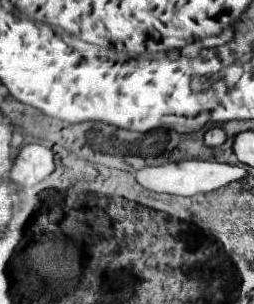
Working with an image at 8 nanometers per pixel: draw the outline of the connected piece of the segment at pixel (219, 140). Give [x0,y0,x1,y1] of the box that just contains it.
[205,128,227,148]

